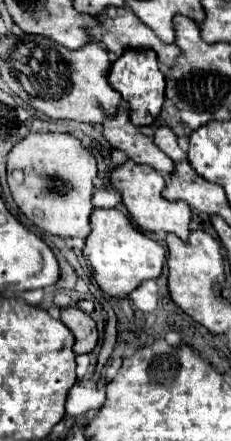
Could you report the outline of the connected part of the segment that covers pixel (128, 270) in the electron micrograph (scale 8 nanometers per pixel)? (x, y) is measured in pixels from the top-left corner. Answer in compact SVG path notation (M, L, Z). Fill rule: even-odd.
M93 209L91 233L85 241L83 255L93 267L93 279L111 297L129 295L143 281L159 277L167 257L163 245L137 231L127 219L127 215L119 209Z

